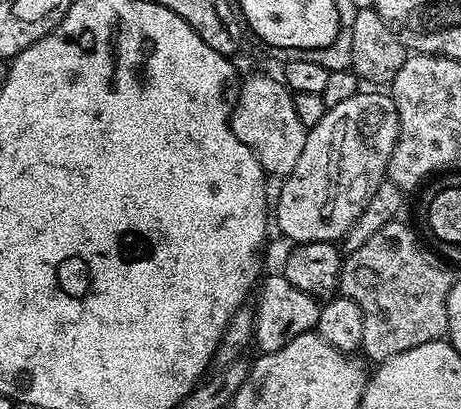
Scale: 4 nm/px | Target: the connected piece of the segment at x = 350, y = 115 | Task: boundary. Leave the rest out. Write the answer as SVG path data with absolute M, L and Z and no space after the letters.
M362 89L358 94L340 101L340 105L329 108L320 125L309 128L304 141L304 153L296 161L296 169L284 178L284 190L280 196L280 227L291 244L345 240L346 234L360 217L364 205L376 193L376 185L386 178L388 161L398 140L398 114L393 98L381 95L378 89Z

